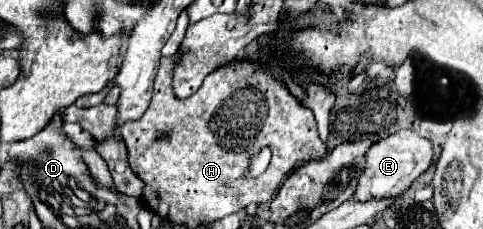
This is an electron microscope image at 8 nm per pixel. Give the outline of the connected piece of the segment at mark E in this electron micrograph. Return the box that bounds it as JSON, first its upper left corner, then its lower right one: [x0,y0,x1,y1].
[352,130,432,202]

